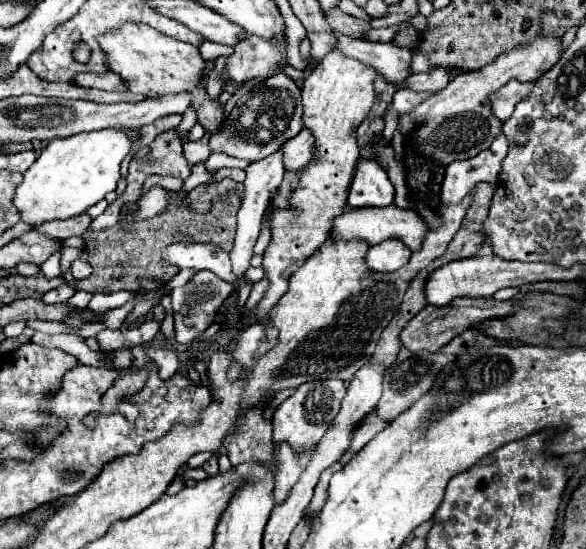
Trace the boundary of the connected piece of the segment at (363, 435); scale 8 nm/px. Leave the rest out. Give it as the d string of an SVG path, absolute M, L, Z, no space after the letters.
M373 412L373 414L369 414L355 430L353 430L353 444L351 444L351 448L343 454L343 458L339 460L341 464L347 464L375 434L379 434L383 428L387 426L387 422L383 422L381 418L377 418L377 414Z

